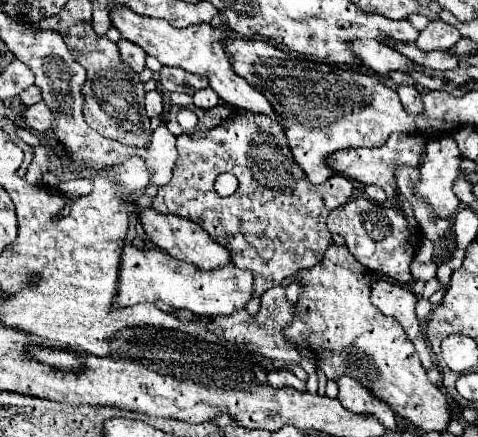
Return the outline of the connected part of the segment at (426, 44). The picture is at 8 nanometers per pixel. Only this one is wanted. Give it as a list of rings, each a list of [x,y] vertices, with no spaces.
[[[434,19],[428,23],[428,27],[424,31],[420,31],[420,37],[416,41],[416,45],[422,51],[434,51],[434,49],[450,49],[452,45],[456,45],[460,41],[460,31],[442,21],[442,19]]]

